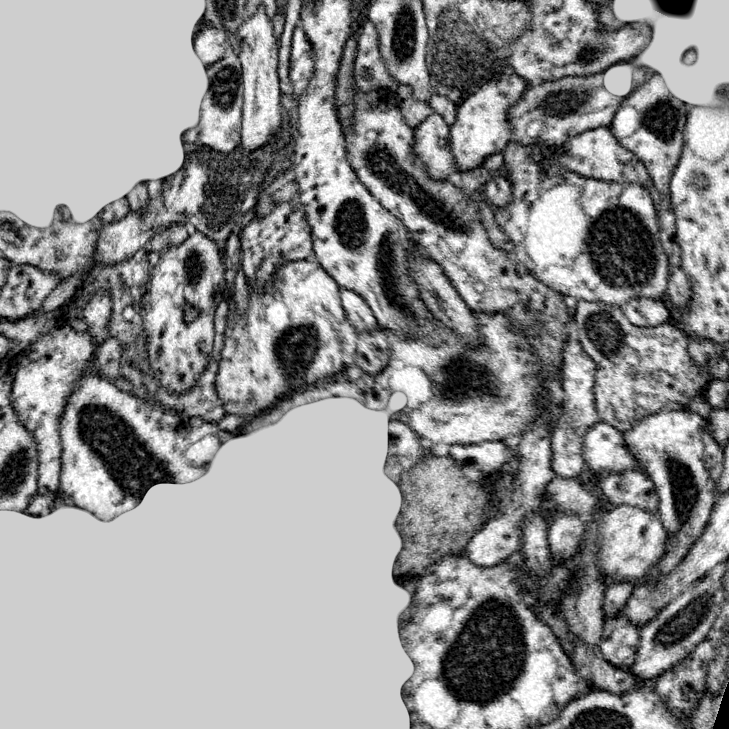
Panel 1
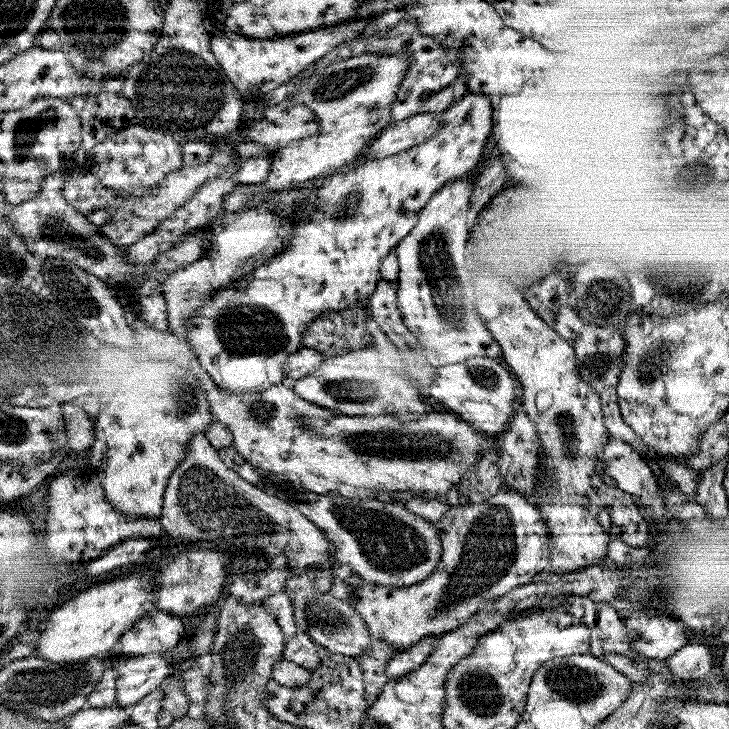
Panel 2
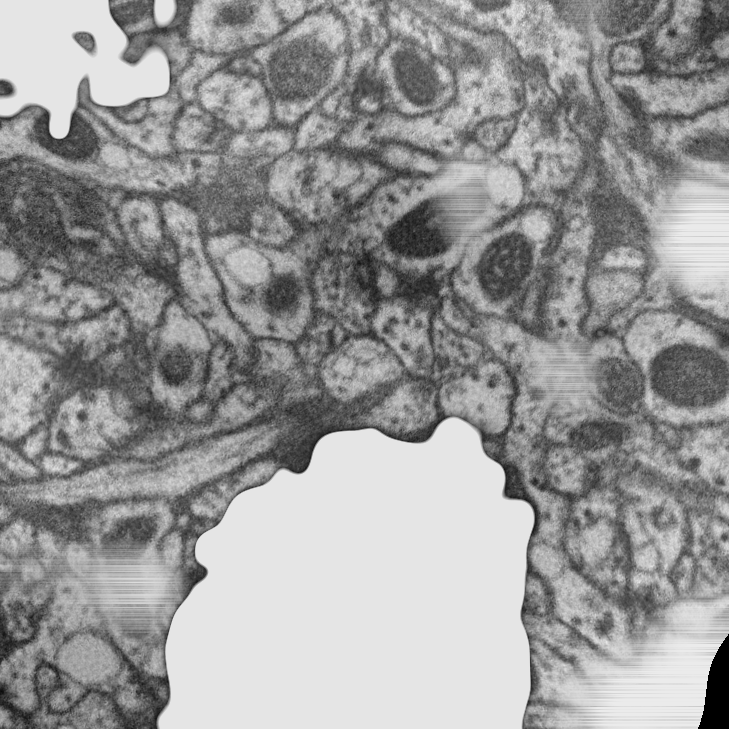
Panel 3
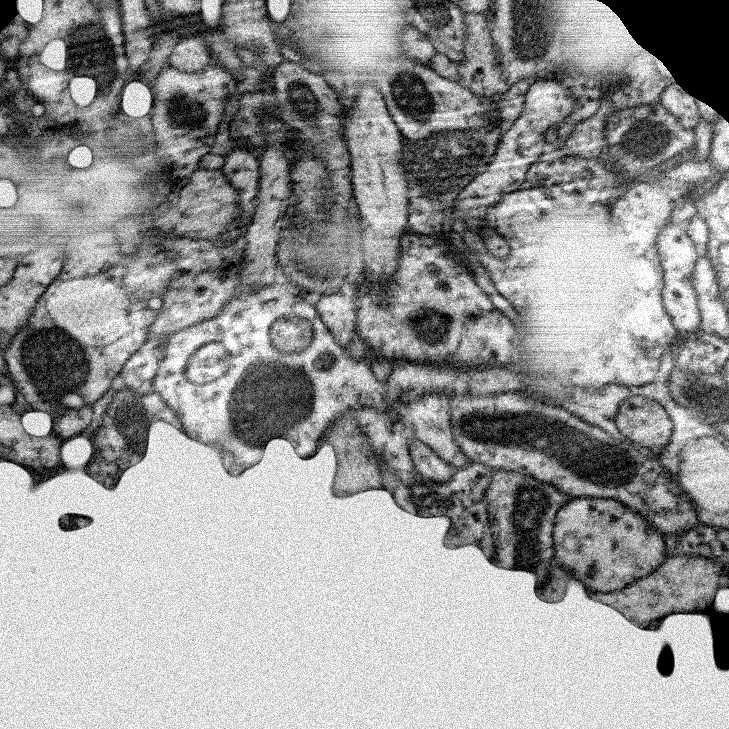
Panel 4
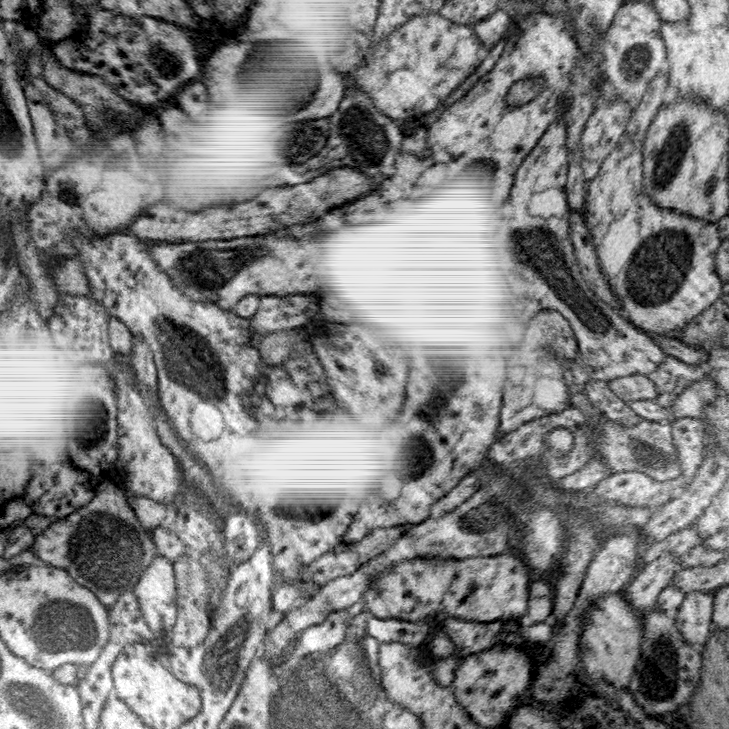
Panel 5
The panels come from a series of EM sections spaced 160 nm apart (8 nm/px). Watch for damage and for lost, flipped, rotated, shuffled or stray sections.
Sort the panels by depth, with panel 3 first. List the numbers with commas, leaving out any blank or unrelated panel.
3, 5, 2, 1, 4

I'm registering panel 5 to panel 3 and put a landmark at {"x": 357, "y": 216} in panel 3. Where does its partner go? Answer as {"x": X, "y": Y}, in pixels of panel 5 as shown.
{"x": 212, "y": 439}

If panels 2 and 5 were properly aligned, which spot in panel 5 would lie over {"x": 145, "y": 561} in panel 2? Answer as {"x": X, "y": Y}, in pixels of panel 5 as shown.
{"x": 550, "y": 573}

